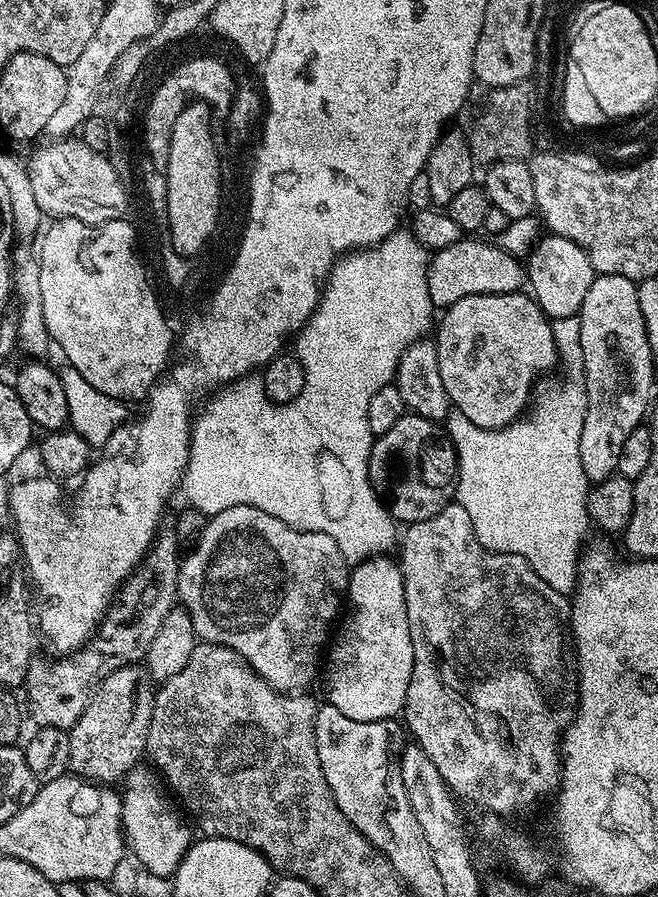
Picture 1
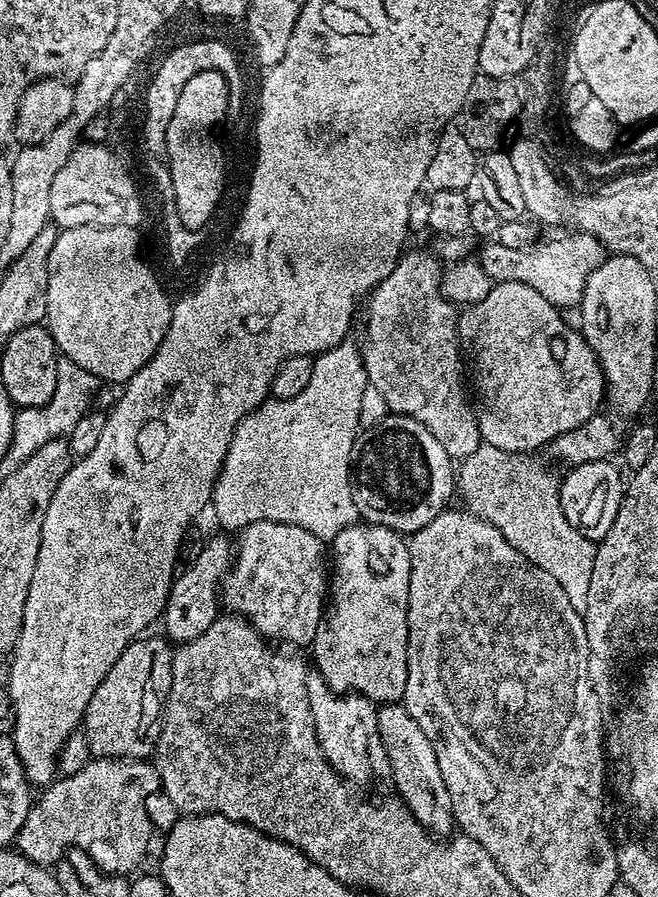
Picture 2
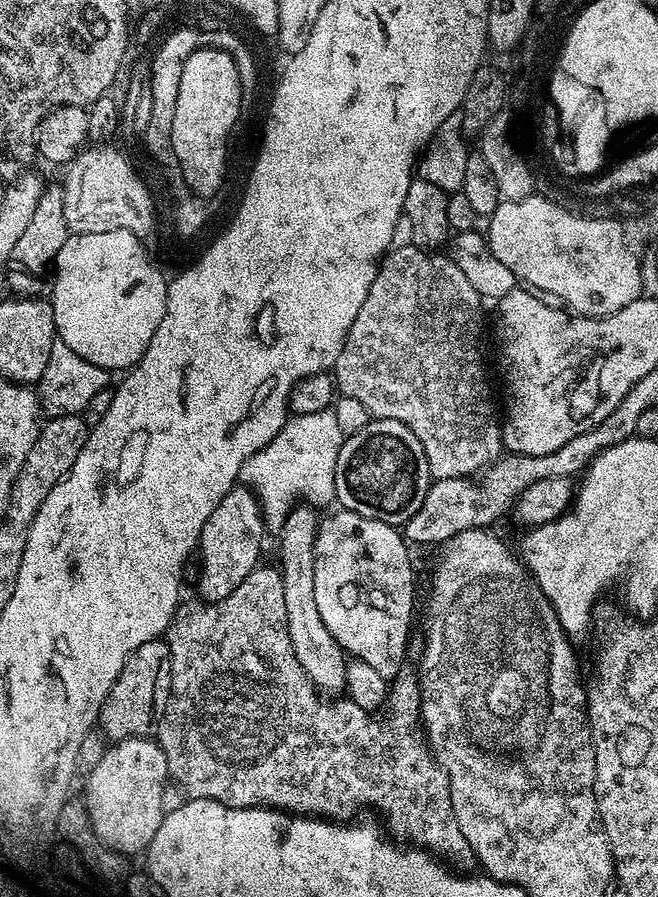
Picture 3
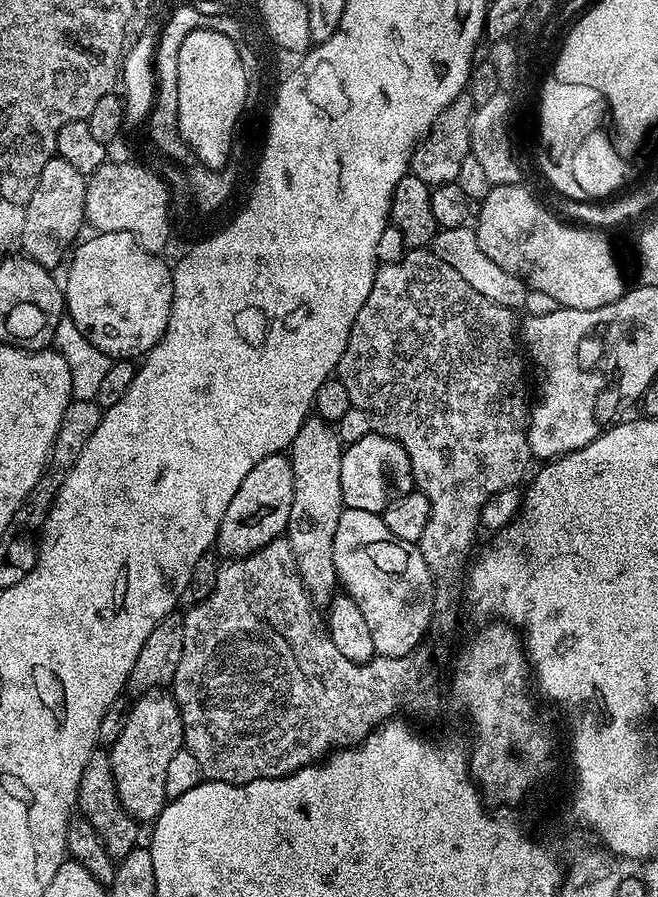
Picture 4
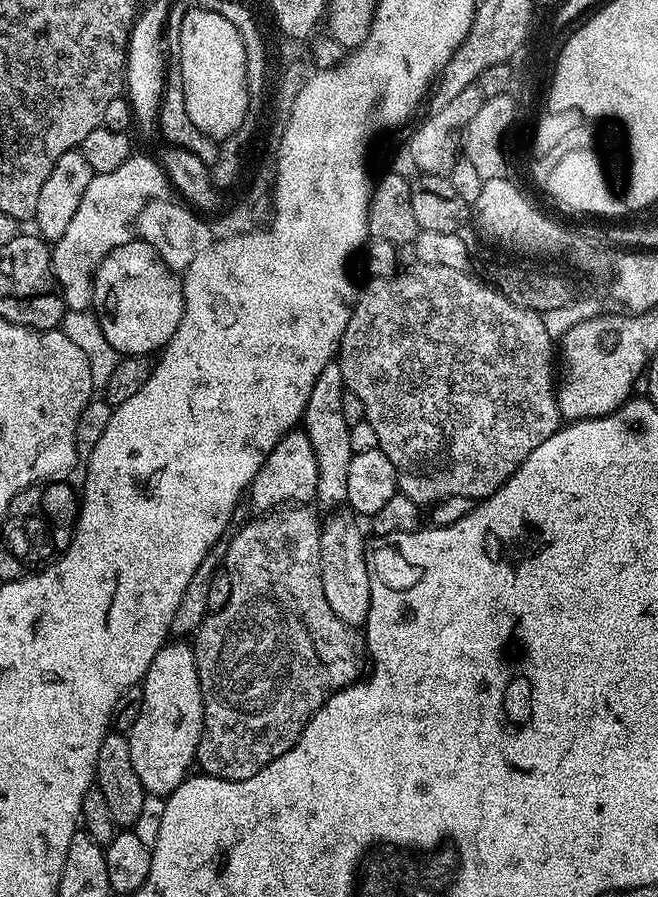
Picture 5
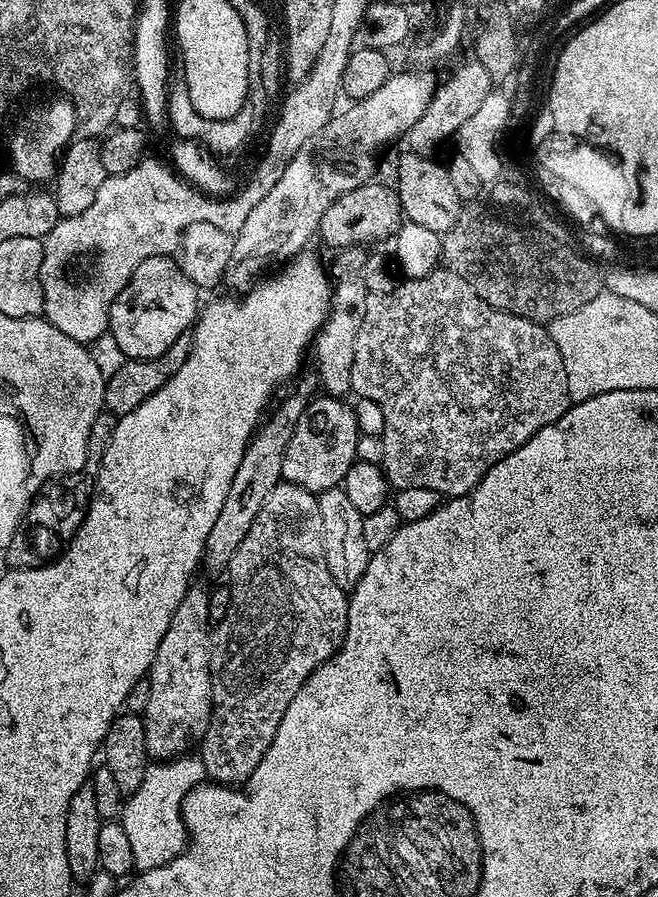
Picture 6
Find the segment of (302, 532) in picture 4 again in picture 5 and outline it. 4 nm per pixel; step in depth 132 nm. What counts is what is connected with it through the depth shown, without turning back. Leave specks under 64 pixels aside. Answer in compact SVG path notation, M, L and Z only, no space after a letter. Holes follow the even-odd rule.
M339 363L327 364L322 374L318 374L314 390L310 390L302 421L302 430L310 438L310 446L314 446L314 458L318 462L315 503L327 510L339 509L346 501L346 474L350 474L350 462L354 455L350 446L350 426L342 415L344 391L346 389Z

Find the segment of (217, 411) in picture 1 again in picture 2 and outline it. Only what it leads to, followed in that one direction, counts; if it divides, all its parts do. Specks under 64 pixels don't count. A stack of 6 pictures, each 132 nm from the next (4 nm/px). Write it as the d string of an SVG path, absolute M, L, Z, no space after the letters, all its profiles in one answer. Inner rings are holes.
M343 342L333 345L326 351L319 353L312 361L310 370L310 382L306 382L306 390L302 394L294 394L289 400L277 400L269 398L248 415L242 418L242 422L236 424L236 432L230 438L230 446L226 450L224 465L220 467L220 473L216 484L212 488L210 501L211 511L216 511L216 520L224 528L239 530L247 524L253 524L258 520L273 520L274 522L286 522L294 526L302 526L302 530L310 530L318 539L325 542L331 541L332 537L339 534L343 528L357 523L356 507L352 497L352 447L356 444L356 438L361 431L360 419L358 418L358 406L362 404L362 390L369 387L368 375L364 369L364 360L360 357L360 349L355 343Z

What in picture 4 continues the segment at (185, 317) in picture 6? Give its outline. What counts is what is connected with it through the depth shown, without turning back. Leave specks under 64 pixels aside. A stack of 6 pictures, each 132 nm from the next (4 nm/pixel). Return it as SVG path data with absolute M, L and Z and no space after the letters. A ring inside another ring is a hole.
M96 232L75 245L66 264L68 277L62 280L66 314L107 356L140 358L162 338L172 309L172 268L160 259L157 253L146 251L131 232Z

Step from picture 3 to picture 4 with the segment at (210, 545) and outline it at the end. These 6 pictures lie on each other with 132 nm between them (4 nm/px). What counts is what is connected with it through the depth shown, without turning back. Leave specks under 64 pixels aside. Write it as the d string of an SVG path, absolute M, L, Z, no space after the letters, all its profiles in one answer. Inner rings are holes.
M277 454L262 458L238 486L238 494L230 498L226 514L218 526L216 544L225 552L225 557L239 558L257 552L272 540L281 539L287 533L290 518L290 502L294 498L294 470L287 455Z

